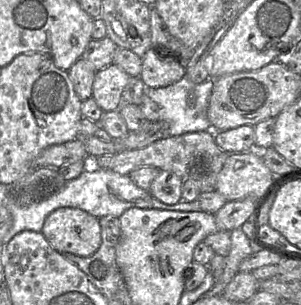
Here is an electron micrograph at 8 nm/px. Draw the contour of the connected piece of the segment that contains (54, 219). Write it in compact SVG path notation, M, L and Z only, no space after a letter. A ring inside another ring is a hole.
M73 207L51 212L41 233L57 252L81 257L92 256L102 241L99 218Z

